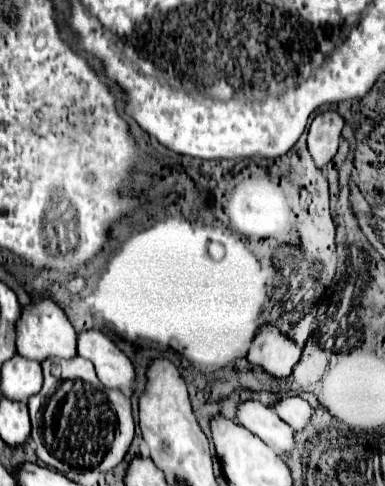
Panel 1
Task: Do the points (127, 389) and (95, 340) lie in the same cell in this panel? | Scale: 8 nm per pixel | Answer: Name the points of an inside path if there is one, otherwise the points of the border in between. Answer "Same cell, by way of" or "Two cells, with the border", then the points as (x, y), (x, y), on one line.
Same cell, by way of (122, 375)

